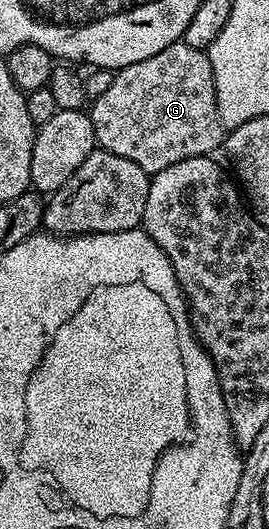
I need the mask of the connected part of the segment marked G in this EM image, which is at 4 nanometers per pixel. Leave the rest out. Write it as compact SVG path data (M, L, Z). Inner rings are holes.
M182 39L173 42L165 51L157 51L157 55L149 55L149 59L141 59L141 63L133 63L129 67L118 70L115 73L113 83L100 97L94 98L89 105L89 116L95 132L95 143L100 149L107 149L113 155L121 155L121 159L133 159L137 167L141 167L148 175L154 175L165 171L165 167L173 167L173 163L181 163L181 159L193 159L214 154L215 148L222 146L225 141L225 130L221 119L217 115L217 91L213 83L213 67L209 63L206 52L201 49L189 47Z

